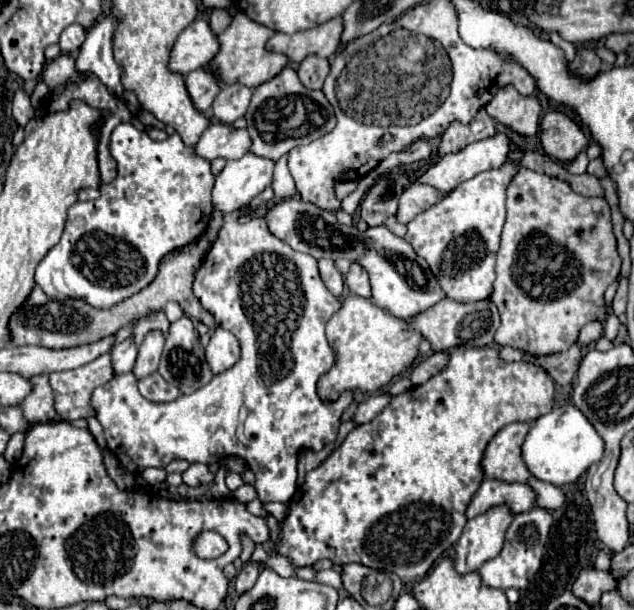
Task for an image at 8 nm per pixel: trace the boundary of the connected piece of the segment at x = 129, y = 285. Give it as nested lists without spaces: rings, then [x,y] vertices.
[[[118,124],[114,130],[112,130],[112,136],[110,136],[110,154],[112,158],[116,160],[118,164],[118,176],[114,182],[110,184],[104,184],[102,186],[102,194],[98,200],[92,200],[92,202],[76,202],[70,210],[68,210],[68,220],[66,220],[66,226],[64,226],[64,234],[60,238],[60,242],[40,260],[40,264],[36,266],[36,284],[46,292],[46,296],[50,296],[52,300],[66,300],[66,298],[80,298],[84,302],[88,302],[90,306],[94,308],[112,308],[114,304],[120,304],[122,300],[126,300],[126,296],[134,296],[134,292],[140,292],[142,288],[146,288],[146,284],[150,284],[150,280],[154,280],[154,276],[158,274],[158,266],[160,266],[160,260],[180,248],[180,246],[186,246],[190,242],[194,242],[204,230],[206,230],[206,224],[212,216],[212,200],[210,200],[210,192],[212,192],[212,186],[214,186],[214,174],[210,170],[210,162],[208,160],[202,160],[202,158],[196,158],[192,156],[190,148],[184,146],[184,142],[180,140],[178,134],[172,134],[168,136],[164,142],[154,142],[146,136],[146,132],[138,130],[136,126],[132,124]]]

